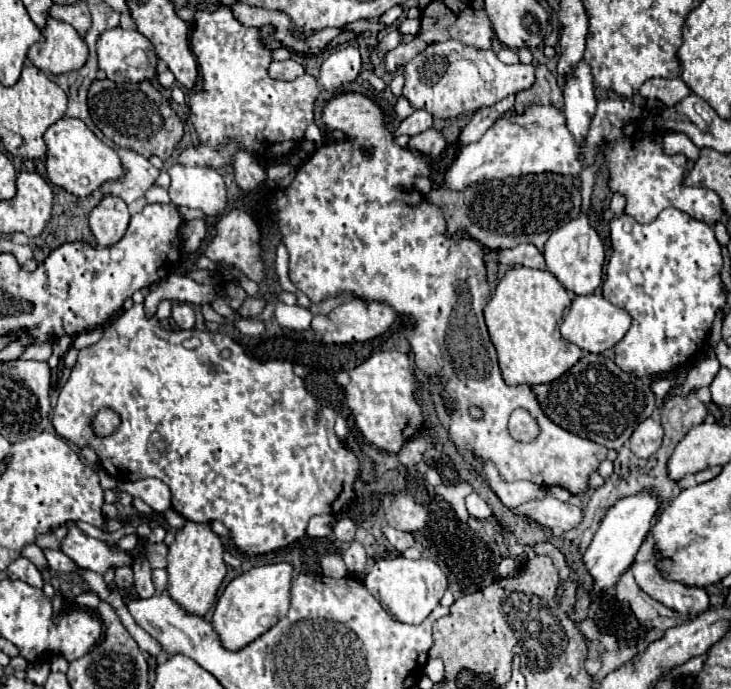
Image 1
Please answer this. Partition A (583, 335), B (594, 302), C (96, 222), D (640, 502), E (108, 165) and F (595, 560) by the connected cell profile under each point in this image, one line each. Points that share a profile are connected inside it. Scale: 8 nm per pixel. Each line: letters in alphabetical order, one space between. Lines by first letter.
A B
C
D F
E

